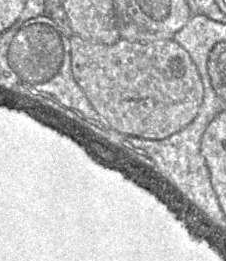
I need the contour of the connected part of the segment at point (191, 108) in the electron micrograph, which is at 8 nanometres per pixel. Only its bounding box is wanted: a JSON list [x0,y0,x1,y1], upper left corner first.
[71,35,204,139]

